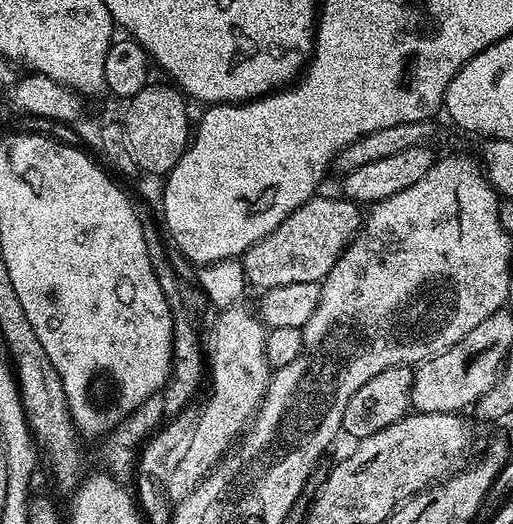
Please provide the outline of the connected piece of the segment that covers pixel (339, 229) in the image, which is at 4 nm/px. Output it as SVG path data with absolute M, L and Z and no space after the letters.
M322 197L309 198L284 220L284 224L280 224L280 228L252 244L252 248L242 255L240 261L251 287L259 286L259 291L265 292L284 288L284 284L321 283L326 278L342 251L361 230L364 218L359 207L345 197Z

